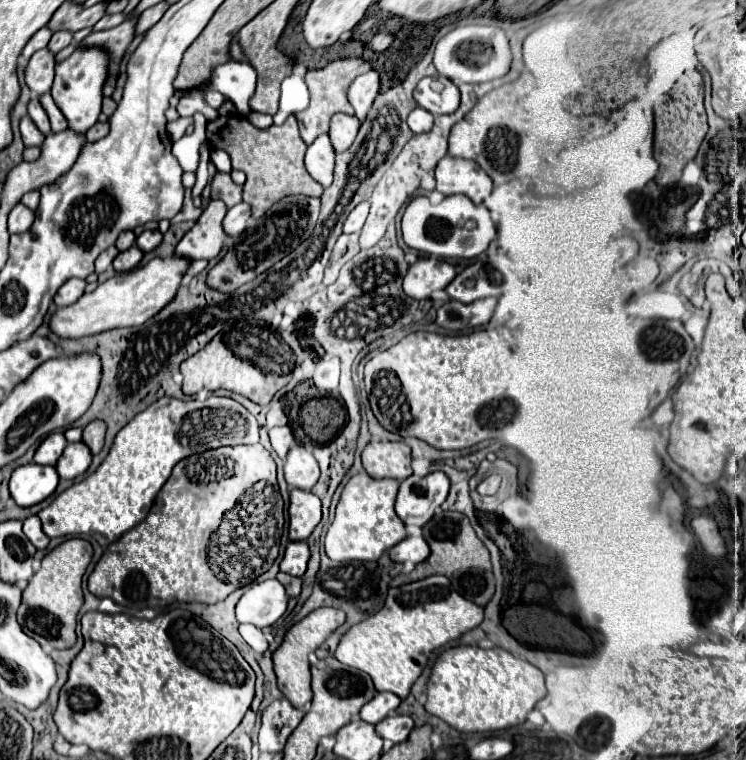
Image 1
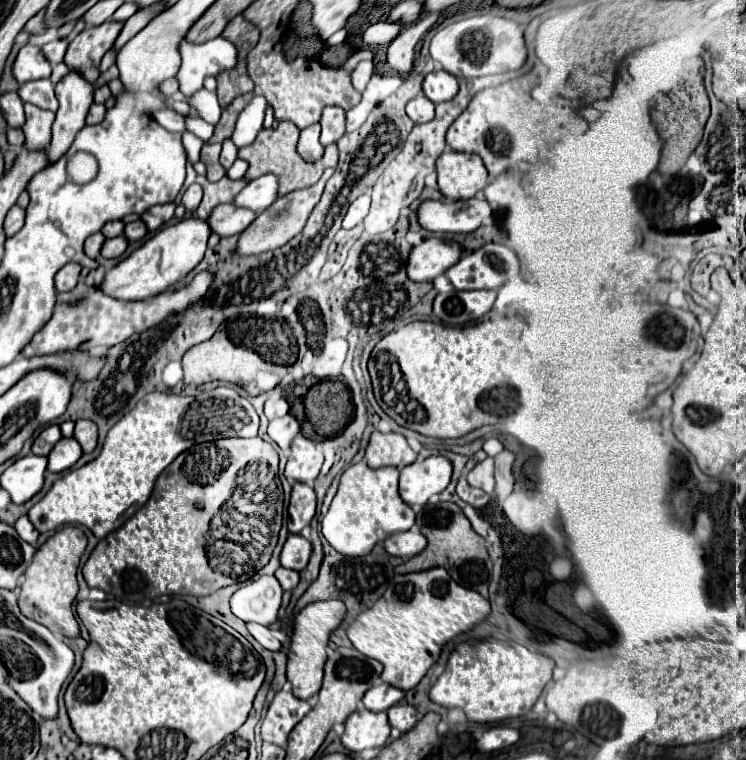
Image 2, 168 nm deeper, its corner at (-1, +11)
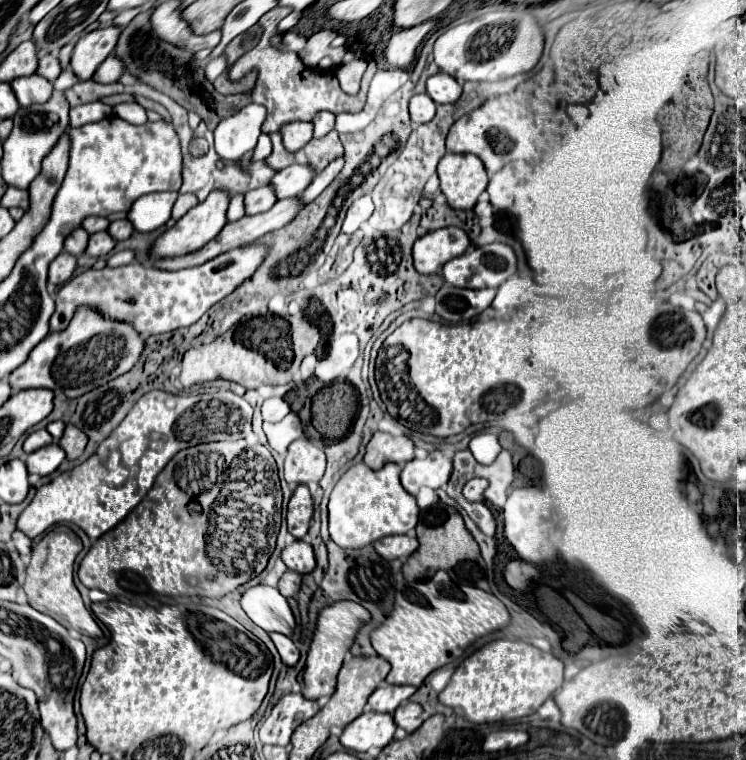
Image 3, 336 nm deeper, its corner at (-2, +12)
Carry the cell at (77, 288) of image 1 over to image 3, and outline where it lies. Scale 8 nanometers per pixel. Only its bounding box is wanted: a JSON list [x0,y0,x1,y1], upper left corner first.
[49,251,77,285]

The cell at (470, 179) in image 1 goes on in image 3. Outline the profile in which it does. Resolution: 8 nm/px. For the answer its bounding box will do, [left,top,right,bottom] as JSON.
[437,155,489,209]

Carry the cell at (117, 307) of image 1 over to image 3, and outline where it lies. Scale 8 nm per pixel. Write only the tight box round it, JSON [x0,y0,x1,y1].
[153,189,231,259]

